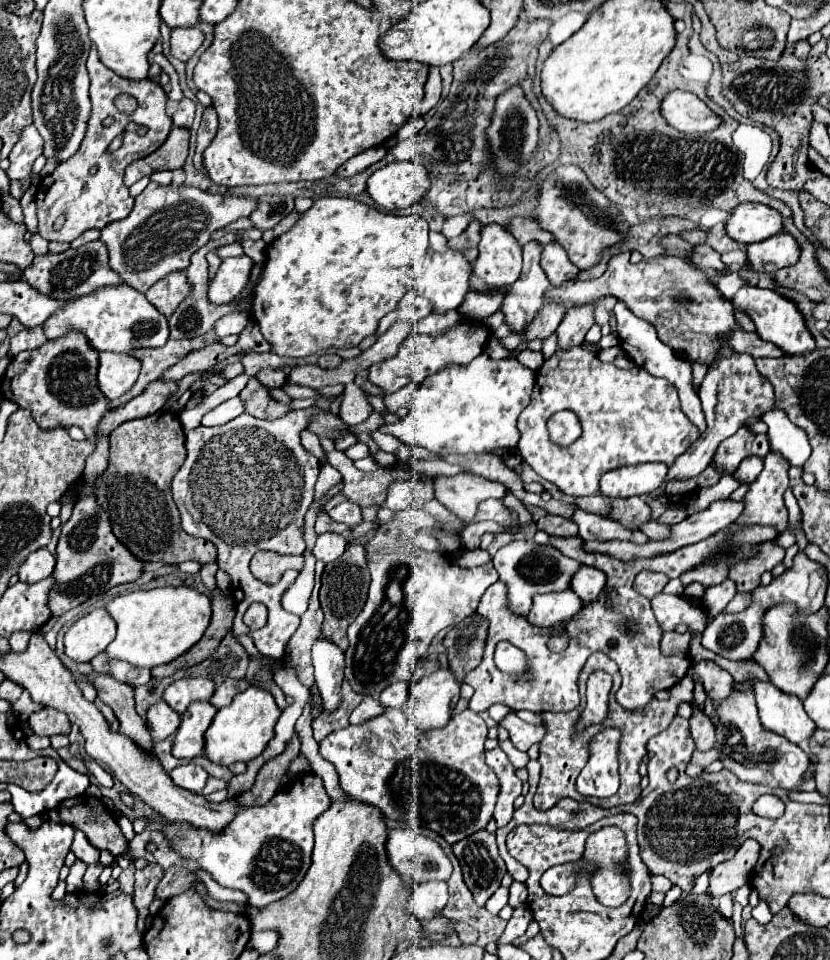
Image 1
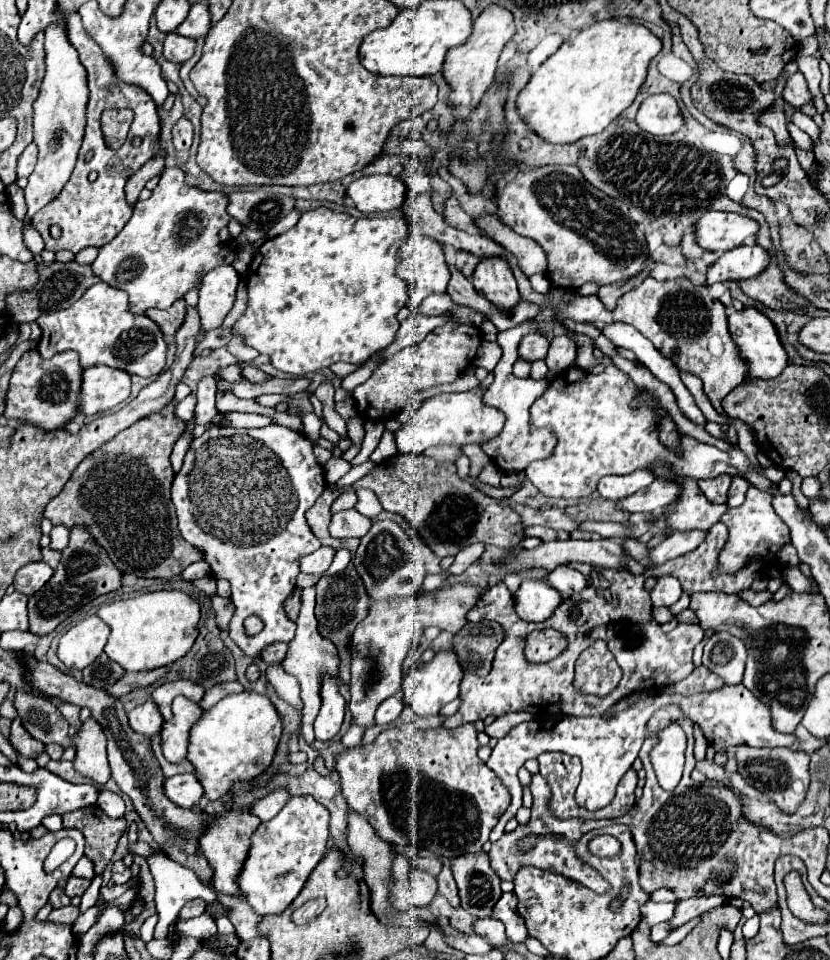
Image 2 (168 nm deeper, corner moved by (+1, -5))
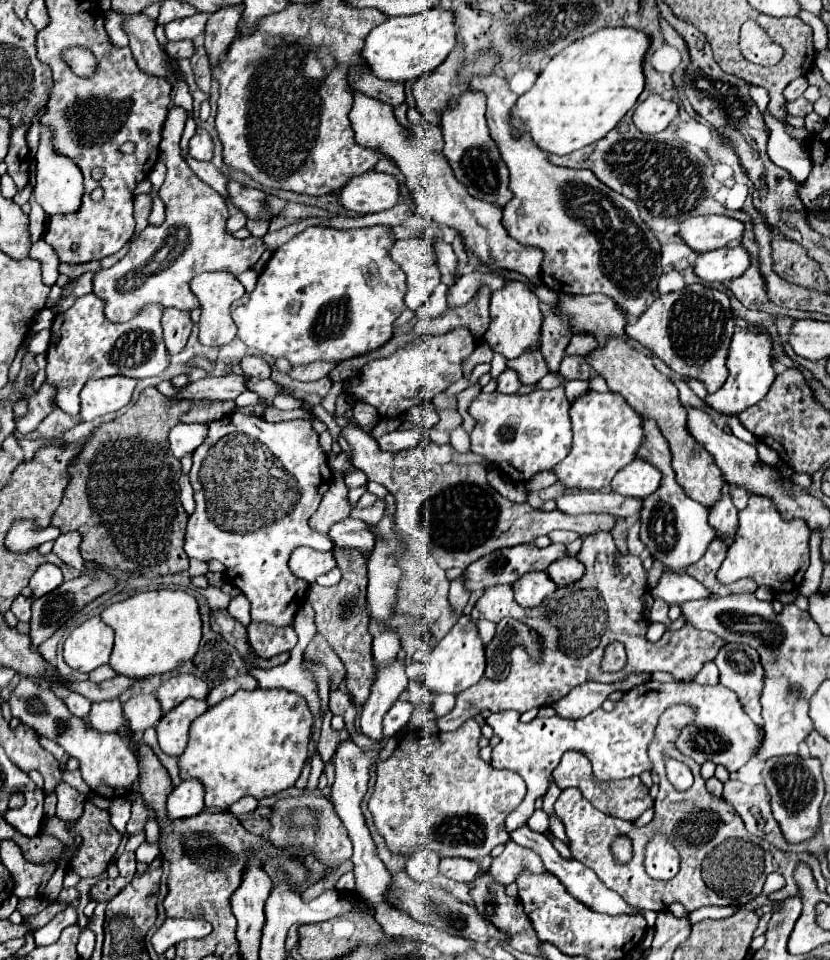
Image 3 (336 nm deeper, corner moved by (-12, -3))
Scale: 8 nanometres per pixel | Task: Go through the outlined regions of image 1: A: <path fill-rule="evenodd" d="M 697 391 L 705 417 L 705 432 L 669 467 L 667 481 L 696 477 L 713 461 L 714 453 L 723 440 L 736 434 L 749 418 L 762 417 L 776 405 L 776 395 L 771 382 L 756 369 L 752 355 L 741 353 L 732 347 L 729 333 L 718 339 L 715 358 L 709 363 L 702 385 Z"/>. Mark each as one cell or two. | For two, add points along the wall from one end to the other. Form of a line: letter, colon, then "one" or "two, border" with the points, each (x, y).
A: one

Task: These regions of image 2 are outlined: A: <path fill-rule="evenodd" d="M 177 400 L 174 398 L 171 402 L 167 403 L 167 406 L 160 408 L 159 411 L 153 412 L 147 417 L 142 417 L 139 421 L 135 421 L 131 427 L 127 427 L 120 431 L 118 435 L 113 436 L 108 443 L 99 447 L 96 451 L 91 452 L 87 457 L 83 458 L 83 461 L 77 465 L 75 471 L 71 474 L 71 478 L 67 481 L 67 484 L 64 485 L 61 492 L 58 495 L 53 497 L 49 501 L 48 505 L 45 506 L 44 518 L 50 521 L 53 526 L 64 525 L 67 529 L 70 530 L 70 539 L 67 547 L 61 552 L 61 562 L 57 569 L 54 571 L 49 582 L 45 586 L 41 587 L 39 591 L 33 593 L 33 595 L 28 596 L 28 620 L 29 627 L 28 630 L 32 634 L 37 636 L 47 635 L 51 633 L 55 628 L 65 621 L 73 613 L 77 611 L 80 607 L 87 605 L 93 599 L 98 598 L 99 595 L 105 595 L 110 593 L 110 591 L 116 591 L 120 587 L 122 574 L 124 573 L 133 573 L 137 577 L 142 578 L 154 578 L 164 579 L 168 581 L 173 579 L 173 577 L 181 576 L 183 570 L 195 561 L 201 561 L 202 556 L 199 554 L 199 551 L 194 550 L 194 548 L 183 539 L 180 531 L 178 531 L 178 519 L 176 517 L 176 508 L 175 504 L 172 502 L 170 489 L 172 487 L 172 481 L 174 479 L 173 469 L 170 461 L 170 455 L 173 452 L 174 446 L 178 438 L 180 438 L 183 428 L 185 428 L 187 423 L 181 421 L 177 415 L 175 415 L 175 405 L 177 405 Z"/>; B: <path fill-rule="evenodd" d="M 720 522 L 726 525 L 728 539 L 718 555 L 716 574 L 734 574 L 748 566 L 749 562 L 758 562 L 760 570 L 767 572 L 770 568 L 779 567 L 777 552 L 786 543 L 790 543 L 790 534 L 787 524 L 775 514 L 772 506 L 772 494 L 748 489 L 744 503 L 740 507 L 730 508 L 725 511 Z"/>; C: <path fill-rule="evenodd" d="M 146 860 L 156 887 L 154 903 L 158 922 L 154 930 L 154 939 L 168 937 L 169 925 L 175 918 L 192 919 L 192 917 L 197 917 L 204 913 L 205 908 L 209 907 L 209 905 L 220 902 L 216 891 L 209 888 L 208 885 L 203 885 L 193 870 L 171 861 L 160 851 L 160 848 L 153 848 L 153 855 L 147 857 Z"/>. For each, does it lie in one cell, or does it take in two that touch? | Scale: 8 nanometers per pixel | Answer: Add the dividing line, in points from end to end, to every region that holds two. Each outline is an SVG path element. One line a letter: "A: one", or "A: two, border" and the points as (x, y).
A: two, border (69, 529), (78, 525), (82, 526), (103, 549), (121, 574)
B: one
C: two, border (206, 906), (199, 898), (193, 898), (180, 909), (178, 916)

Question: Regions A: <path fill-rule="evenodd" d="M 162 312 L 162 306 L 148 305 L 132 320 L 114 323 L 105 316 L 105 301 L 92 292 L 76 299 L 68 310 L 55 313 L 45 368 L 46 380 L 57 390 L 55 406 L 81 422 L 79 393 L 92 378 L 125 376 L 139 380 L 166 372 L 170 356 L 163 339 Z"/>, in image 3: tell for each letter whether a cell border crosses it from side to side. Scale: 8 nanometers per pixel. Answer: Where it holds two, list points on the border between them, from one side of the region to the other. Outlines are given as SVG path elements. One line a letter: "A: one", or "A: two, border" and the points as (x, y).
A: one

